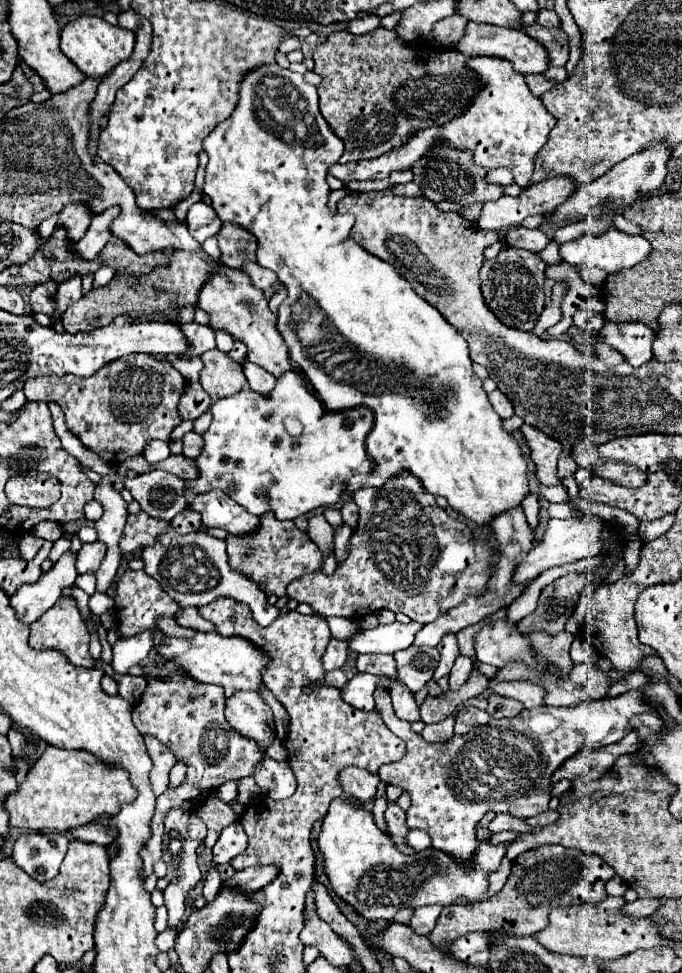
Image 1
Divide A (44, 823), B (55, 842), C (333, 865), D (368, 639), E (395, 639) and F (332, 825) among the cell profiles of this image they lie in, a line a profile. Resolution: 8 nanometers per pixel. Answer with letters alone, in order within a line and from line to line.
A
B
C F
D E

